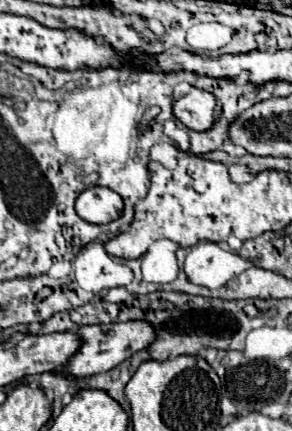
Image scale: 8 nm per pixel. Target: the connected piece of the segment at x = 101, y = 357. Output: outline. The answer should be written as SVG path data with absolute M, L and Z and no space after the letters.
M144 319L126 321L126 323L112 323L112 325L88 325L88 327L80 327L78 333L82 337L82 347L68 361L68 365L60 369L60 371L66 371L70 379L110 371L116 365L120 365L122 361L126 361L128 357L132 357L134 353L152 345L154 339L156 339L156 327L150 321L144 321Z

